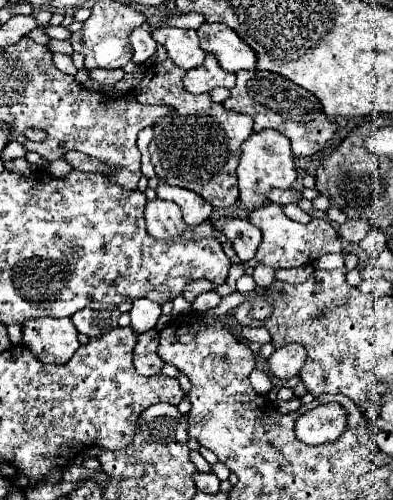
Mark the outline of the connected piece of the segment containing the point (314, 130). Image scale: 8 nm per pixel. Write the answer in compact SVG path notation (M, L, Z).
M240 71L236 87L230 89L230 97L224 101L224 105L230 111L252 115L254 131L276 129L284 133L292 143L294 157L318 153L336 131L336 123L324 115L320 101L312 93L270 71Z

